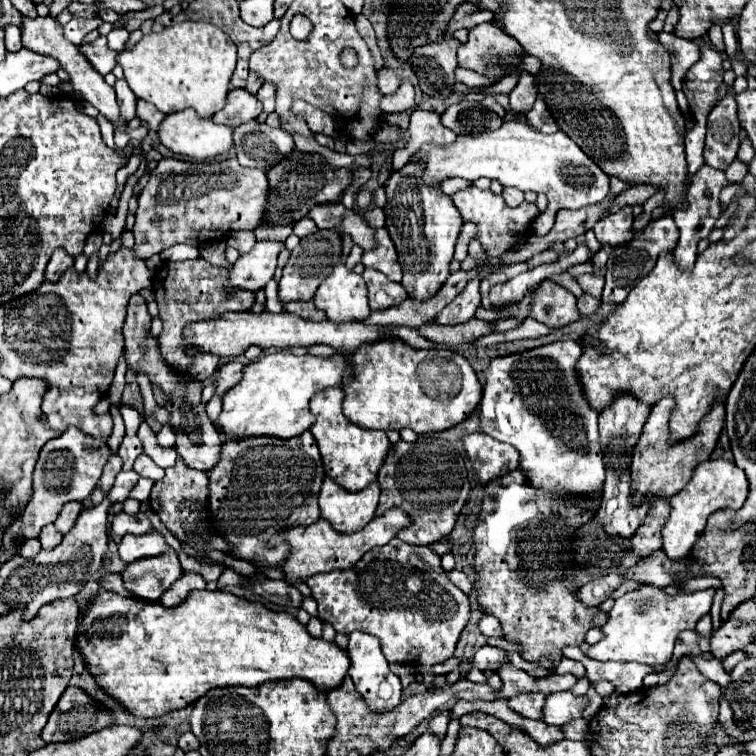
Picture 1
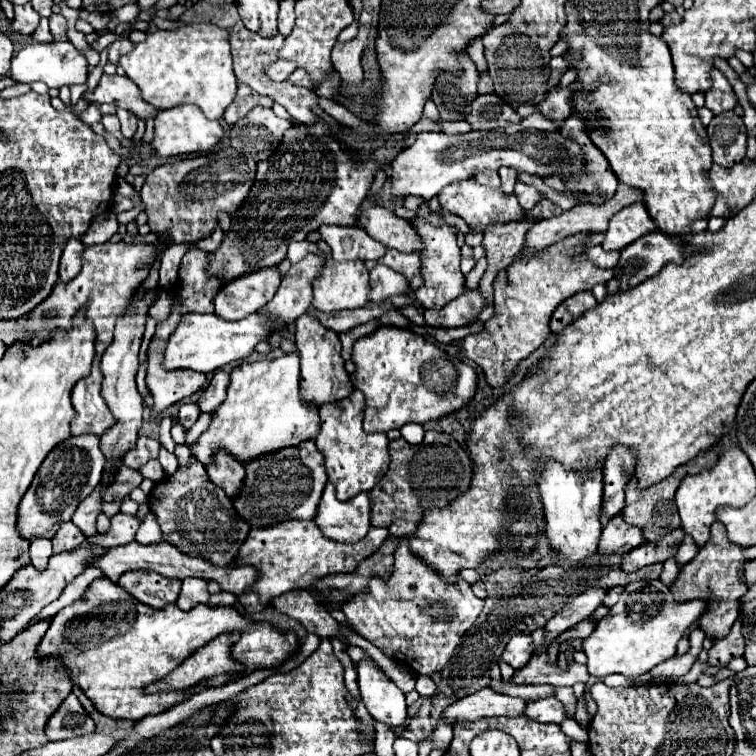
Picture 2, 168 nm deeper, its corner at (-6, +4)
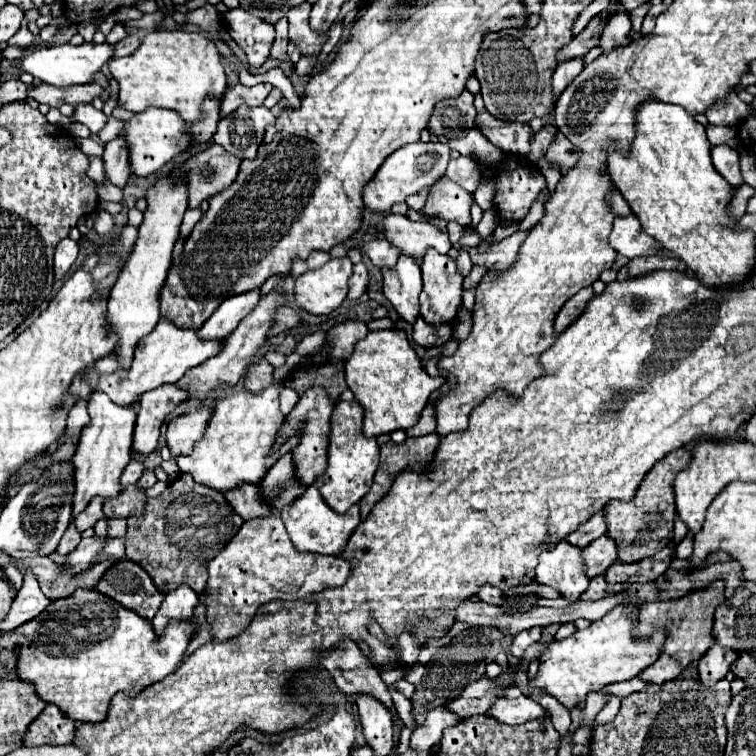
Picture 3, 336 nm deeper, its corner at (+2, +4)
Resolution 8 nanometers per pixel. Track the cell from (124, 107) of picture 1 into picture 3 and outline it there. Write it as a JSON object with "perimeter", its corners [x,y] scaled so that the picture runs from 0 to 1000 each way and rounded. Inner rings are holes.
{"perimeter":[[[152,181],[149,187],[144,187],[139,192],[139,202],[136,202],[136,224],[139,224],[139,234],[155,245],[155,247],[165,247],[173,224],[171,224],[171,210],[168,210],[168,192],[163,181]]]}

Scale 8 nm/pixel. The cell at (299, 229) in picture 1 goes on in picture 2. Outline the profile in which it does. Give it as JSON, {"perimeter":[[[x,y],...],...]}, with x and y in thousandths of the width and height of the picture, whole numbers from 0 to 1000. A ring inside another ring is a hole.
{"perimeter":[[[425,298],[422,311],[430,316],[430,321],[440,332],[443,345],[456,343],[504,343],[509,337],[509,327],[491,316],[480,303],[475,300],[448,300],[448,298]]]}

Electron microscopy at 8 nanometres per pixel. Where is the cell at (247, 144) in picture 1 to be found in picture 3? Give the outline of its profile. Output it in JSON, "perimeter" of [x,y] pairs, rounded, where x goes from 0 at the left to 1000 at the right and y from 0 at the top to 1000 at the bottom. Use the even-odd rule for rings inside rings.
{"perimeter":[[[319,139],[306,152],[292,155],[282,189],[298,194],[306,205],[316,210],[337,210],[351,179],[351,168],[361,160],[364,152],[351,139]]]}

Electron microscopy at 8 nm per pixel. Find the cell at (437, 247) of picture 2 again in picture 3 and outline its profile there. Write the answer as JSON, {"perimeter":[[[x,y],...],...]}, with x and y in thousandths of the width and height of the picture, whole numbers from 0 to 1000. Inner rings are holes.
{"perimeter":[[[567,329],[560,340],[560,385],[554,390],[557,419],[565,427],[597,427],[610,406],[612,364],[594,337]]]}

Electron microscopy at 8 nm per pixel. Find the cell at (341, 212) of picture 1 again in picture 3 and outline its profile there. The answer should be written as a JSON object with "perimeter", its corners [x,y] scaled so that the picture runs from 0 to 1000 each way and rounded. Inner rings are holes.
{"perimeter":[[[512,284],[507,292],[509,313],[515,321],[528,327],[536,337],[557,343],[567,327],[591,337],[597,329],[597,319],[591,308],[586,308],[570,292],[541,292],[536,284]]]}

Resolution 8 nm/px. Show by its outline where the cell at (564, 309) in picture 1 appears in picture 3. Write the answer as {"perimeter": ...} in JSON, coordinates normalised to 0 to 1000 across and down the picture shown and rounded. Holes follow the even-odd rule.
{"perimeter":[[[774,380],[769,382],[763,390],[758,390],[747,403],[745,409],[739,411],[737,422],[734,422],[734,440],[739,443],[742,438],[747,438],[747,433],[753,427],[758,427],[758,422],[763,422],[763,417],[769,417],[769,411],[774,409],[774,401],[779,401],[779,396],[784,393],[784,382],[782,380]]]}

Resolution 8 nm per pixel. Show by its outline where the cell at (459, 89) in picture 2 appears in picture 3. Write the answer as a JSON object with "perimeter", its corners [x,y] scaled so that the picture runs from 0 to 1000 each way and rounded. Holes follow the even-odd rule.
{"perimeter":[[[612,120],[604,131],[589,131],[575,139],[567,173],[591,184],[610,184],[626,168],[631,147],[626,142],[626,126]]]}

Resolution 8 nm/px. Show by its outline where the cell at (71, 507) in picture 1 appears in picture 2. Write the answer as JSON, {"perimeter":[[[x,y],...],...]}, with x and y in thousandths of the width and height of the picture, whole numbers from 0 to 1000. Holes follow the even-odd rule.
{"perimeter":[[[123,649],[123,655],[112,657],[102,676],[97,679],[94,689],[107,700],[107,705],[118,713],[118,710],[126,710],[128,708],[128,700],[126,700],[126,687],[128,681],[134,679],[134,652],[131,649]]]}

